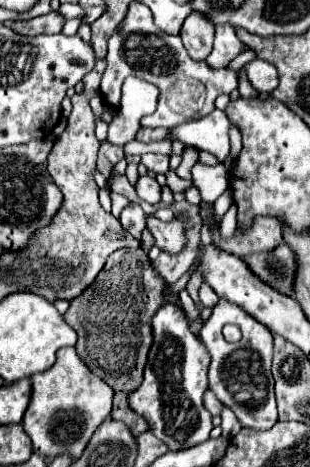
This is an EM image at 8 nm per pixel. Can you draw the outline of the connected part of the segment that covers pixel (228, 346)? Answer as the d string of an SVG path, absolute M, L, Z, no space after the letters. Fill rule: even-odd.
M225 299L213 307L211 317L201 327L201 341L205 343L211 365L209 365L209 389L217 395L221 403L225 403L239 419L241 427L251 429L269 429L277 421L277 405L273 393L273 377L271 377L271 355L273 355L273 337L265 325L249 317L239 305L233 305ZM235 323L243 337L239 343L227 343L221 335L223 325Z

